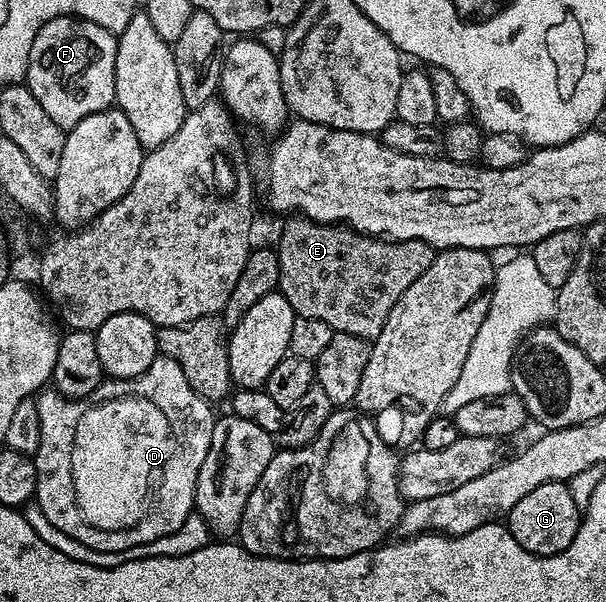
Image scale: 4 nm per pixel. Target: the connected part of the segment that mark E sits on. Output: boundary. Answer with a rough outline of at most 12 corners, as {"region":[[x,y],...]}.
{"region":[[301,215],[277,292],[300,317],[373,339],[434,261]]}

